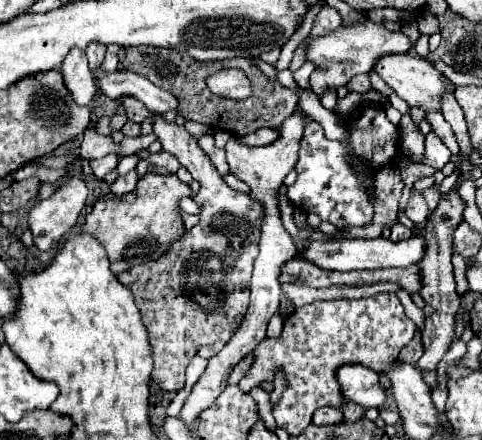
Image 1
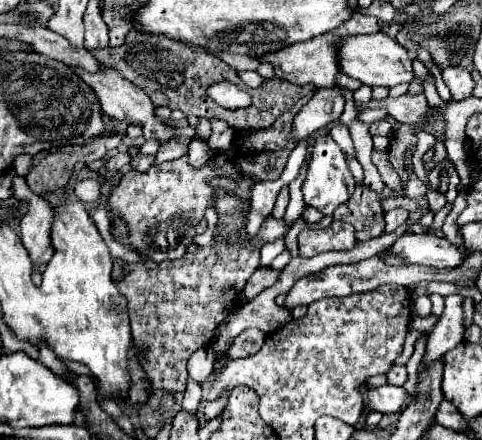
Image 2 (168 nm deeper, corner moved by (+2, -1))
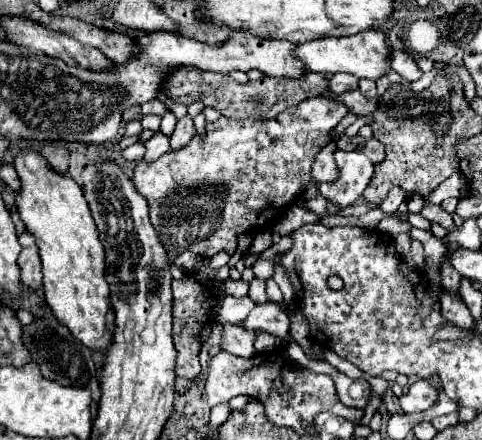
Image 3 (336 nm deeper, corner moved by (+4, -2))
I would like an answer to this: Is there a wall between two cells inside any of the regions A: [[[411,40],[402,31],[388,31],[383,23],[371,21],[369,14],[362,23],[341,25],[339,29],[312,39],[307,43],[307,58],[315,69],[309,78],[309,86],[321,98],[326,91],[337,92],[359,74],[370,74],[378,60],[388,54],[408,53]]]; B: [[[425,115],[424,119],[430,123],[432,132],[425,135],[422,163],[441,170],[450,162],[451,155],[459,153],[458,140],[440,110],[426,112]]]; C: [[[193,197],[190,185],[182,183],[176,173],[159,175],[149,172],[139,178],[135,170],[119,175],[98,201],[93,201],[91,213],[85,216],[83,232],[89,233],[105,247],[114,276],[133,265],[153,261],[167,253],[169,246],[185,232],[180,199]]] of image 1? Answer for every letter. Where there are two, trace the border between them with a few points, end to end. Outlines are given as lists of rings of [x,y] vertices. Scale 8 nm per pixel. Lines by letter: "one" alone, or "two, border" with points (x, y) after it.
A: one
B: two, border (432, 132), (443, 143), (452, 154)
C: two, border (139, 178), (132, 190), (124, 194), (116, 194), (108, 190)

